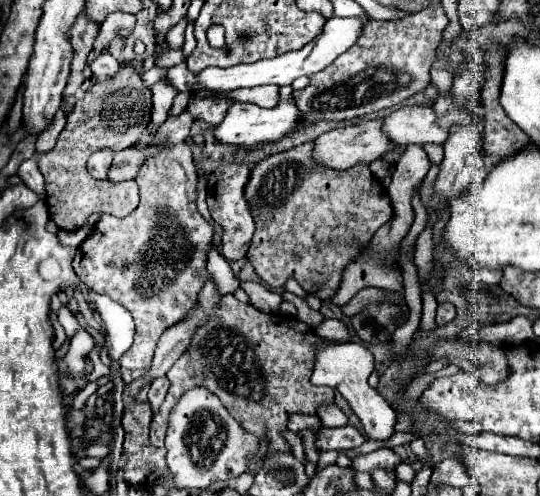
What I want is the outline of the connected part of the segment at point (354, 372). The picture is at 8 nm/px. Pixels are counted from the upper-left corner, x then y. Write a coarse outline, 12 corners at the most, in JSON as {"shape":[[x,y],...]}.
{"shape":[[323,343],[313,385],[339,391],[371,441],[395,433],[395,409],[369,387],[361,343]]}

